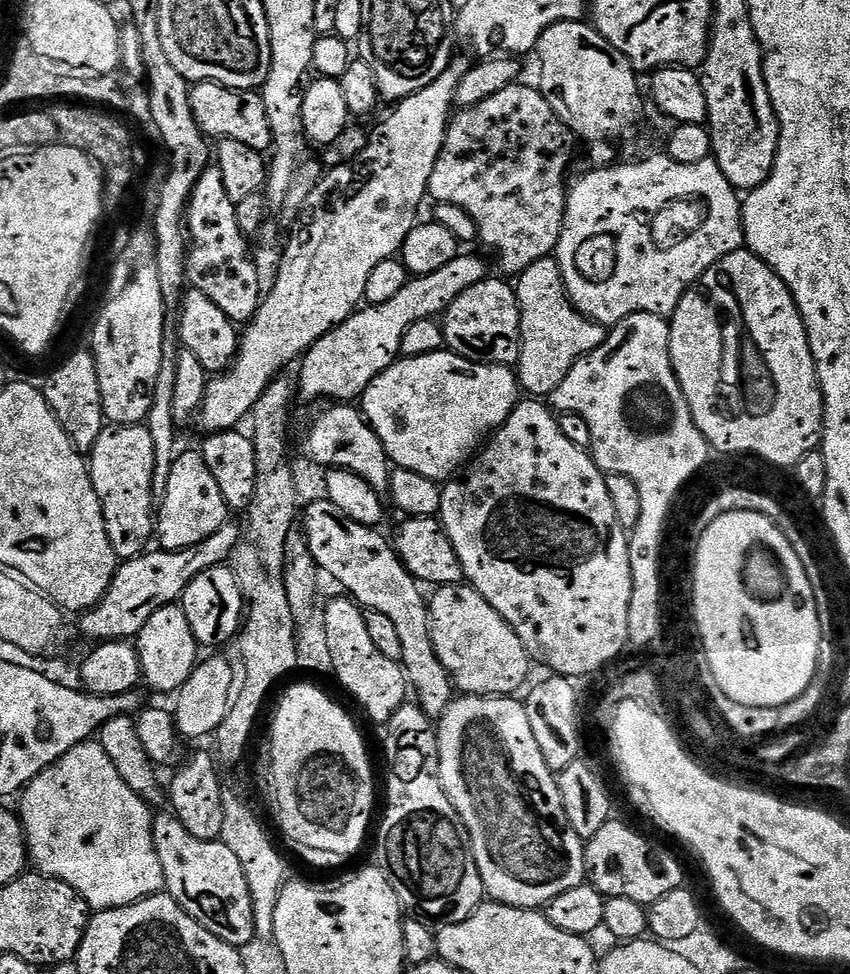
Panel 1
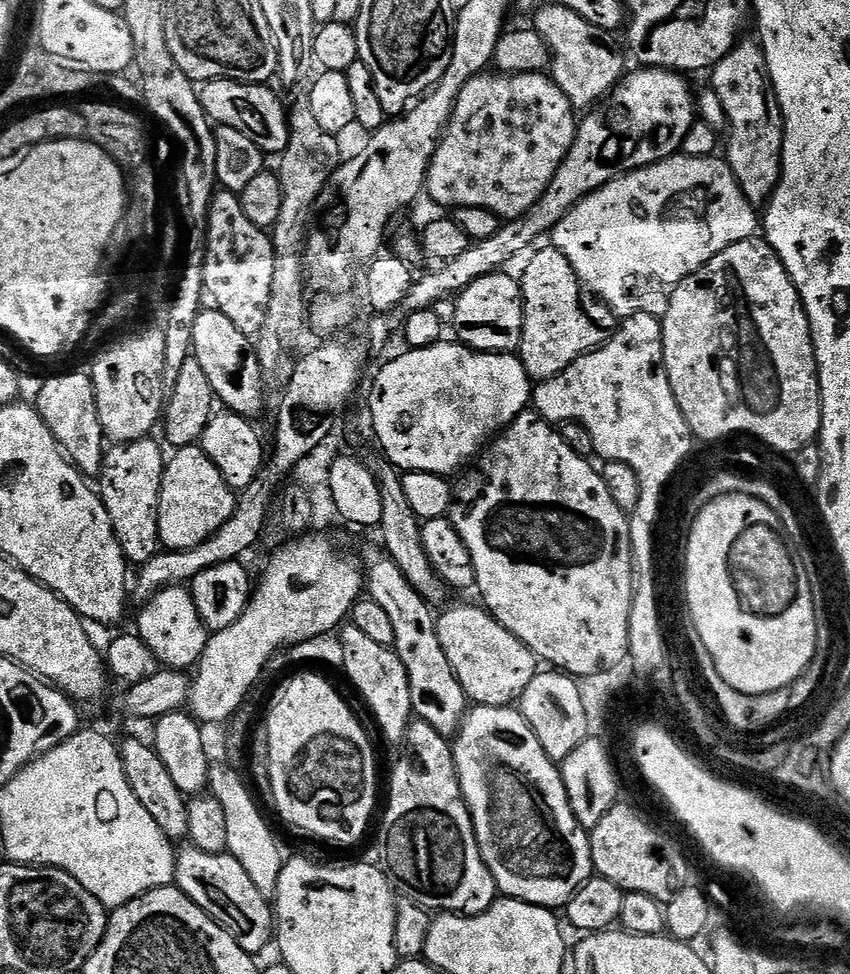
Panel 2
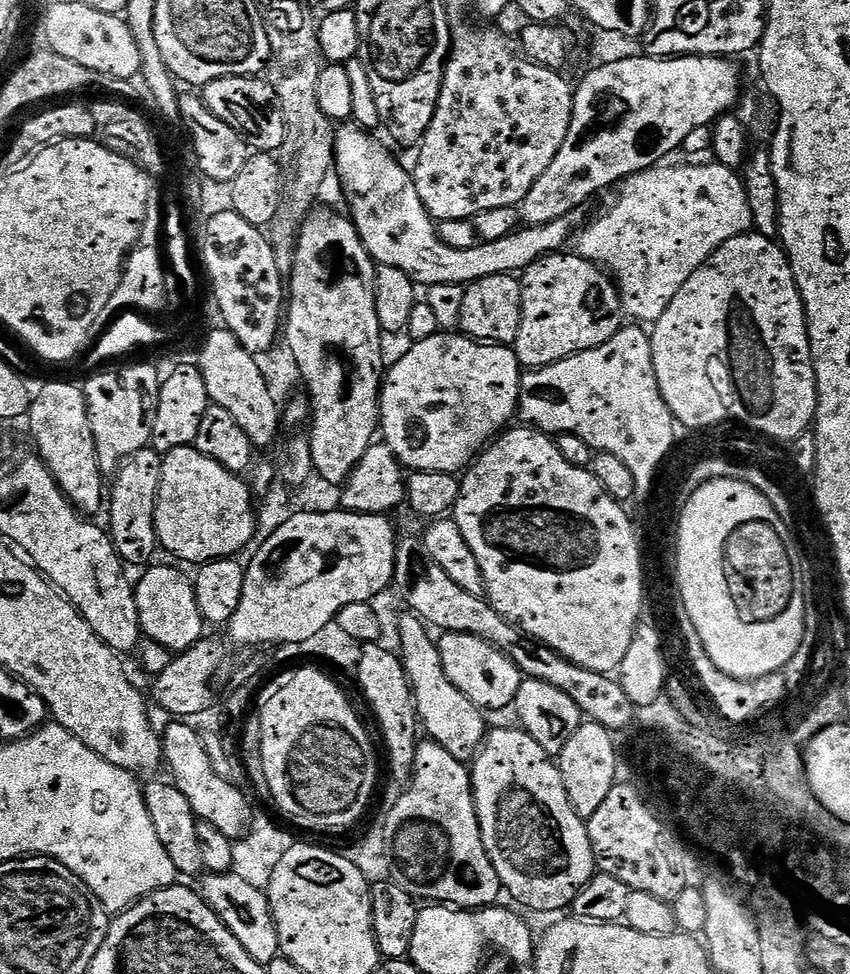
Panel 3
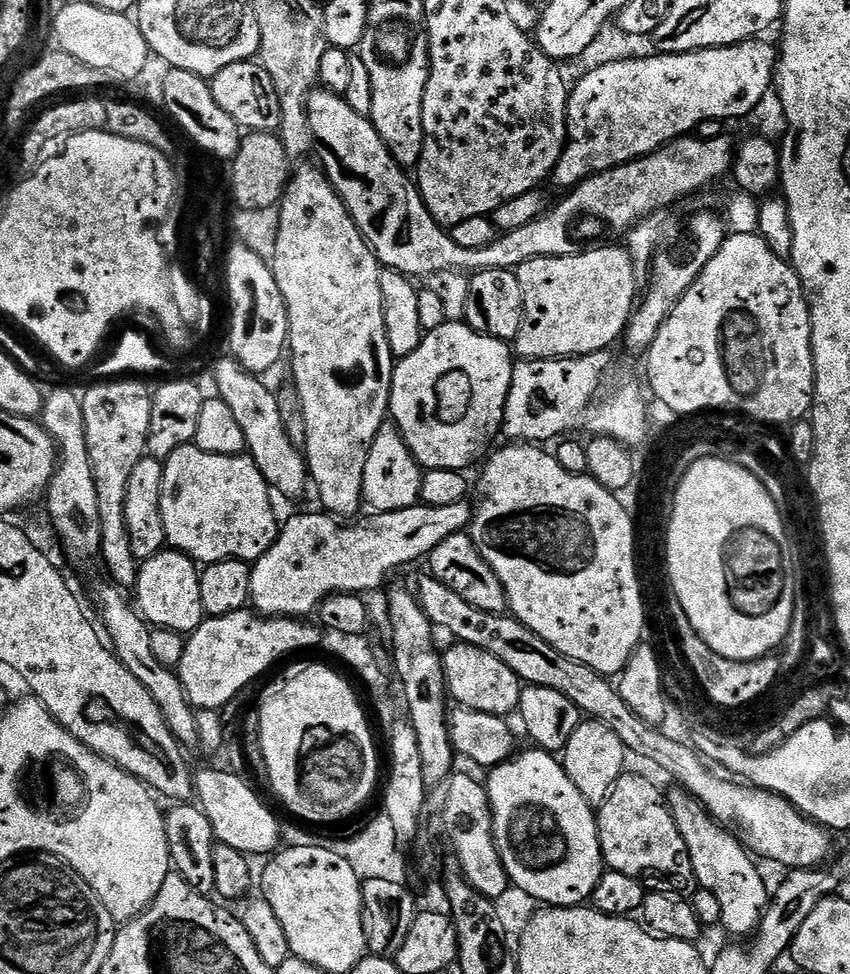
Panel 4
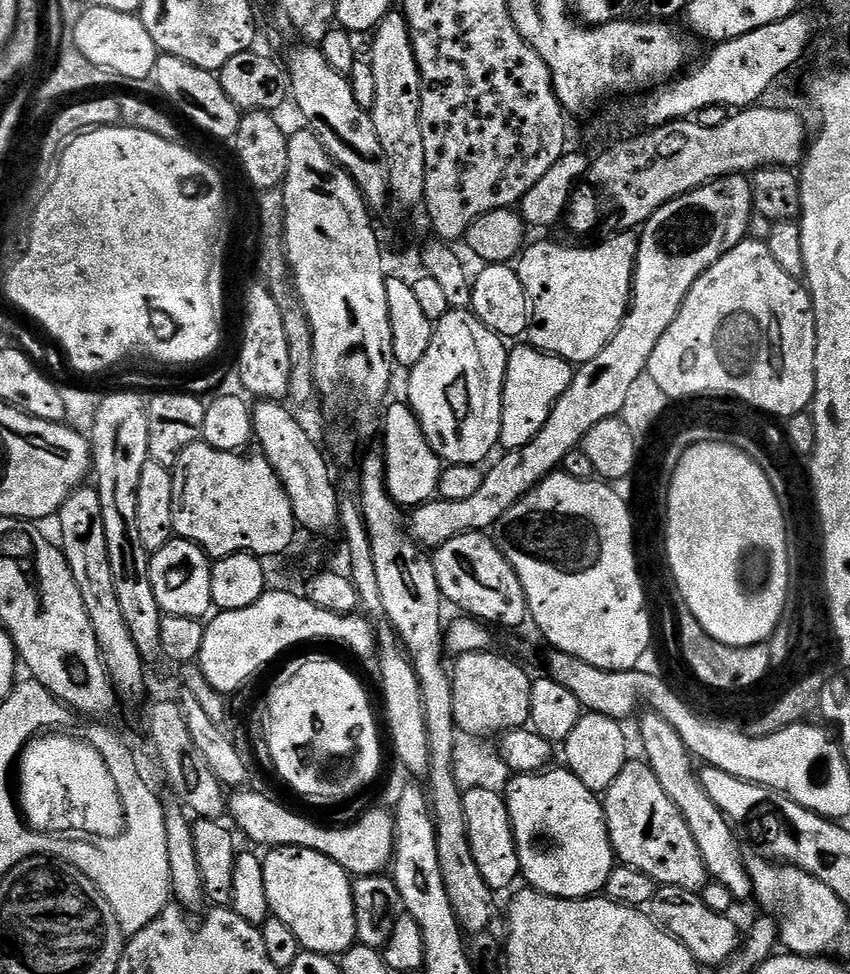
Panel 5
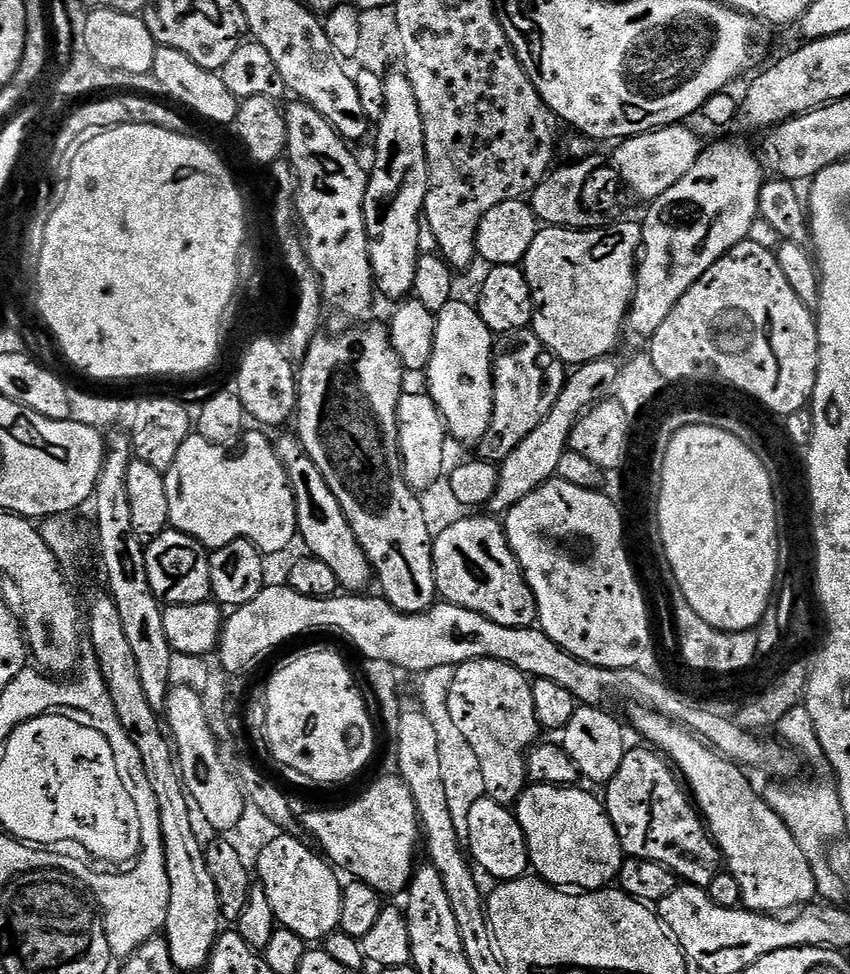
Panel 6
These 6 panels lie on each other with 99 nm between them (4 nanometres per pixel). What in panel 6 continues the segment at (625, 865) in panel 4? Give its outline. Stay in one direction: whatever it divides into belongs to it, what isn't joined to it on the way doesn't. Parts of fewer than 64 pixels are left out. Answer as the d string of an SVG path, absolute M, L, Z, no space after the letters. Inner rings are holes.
M629 747L625 751L622 766L618 766L618 774L614 774L614 778L606 785L608 817L618 834L620 847L623 848L625 857L633 856L639 860L658 862L669 868L683 883L707 890L710 882L714 882L714 878L722 871L720 847L712 839L693 801L686 795L677 773L670 770L669 761L651 747L640 747L644 748Z

